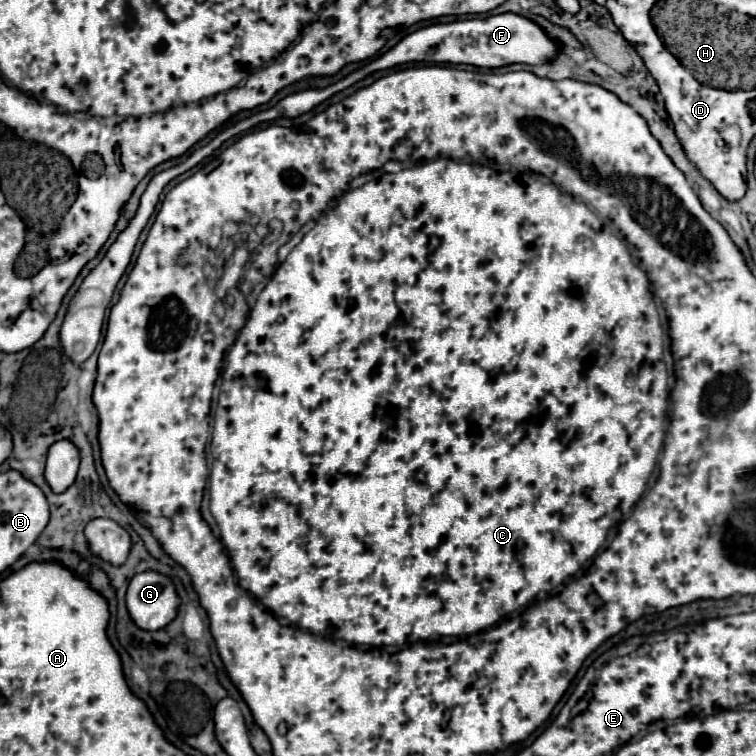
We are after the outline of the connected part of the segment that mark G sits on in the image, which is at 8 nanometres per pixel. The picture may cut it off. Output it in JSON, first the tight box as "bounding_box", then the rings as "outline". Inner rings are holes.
{"bounding_box":[125,571,179,631],"outline":[[[145,571],[131,579],[125,605],[139,629],[157,631],[175,619],[179,597],[169,577],[155,571]]]}

